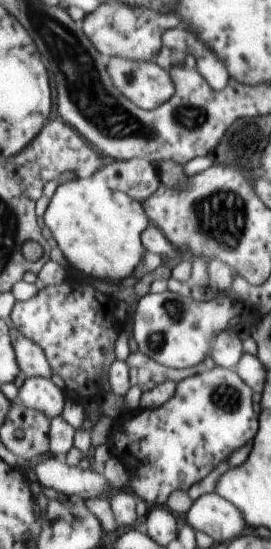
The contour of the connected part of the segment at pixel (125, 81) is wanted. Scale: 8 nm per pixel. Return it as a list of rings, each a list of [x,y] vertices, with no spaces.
[[[120,56],[109,60],[108,73],[114,85],[136,107],[152,111],[174,97],[177,87],[171,72],[155,61],[132,61]]]

